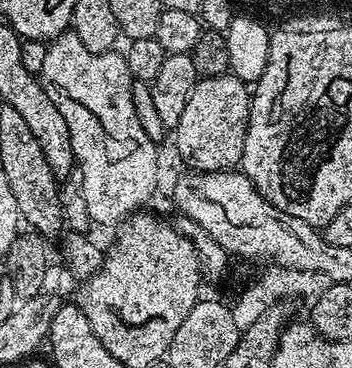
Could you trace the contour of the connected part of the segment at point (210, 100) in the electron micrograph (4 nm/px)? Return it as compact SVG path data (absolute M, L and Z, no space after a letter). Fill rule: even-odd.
M230 72L213 78L200 78L194 92L190 92L190 101L182 111L182 120L178 120L174 128L176 150L185 167L189 171L202 173L239 167L251 107L249 87L241 78L236 78Z

